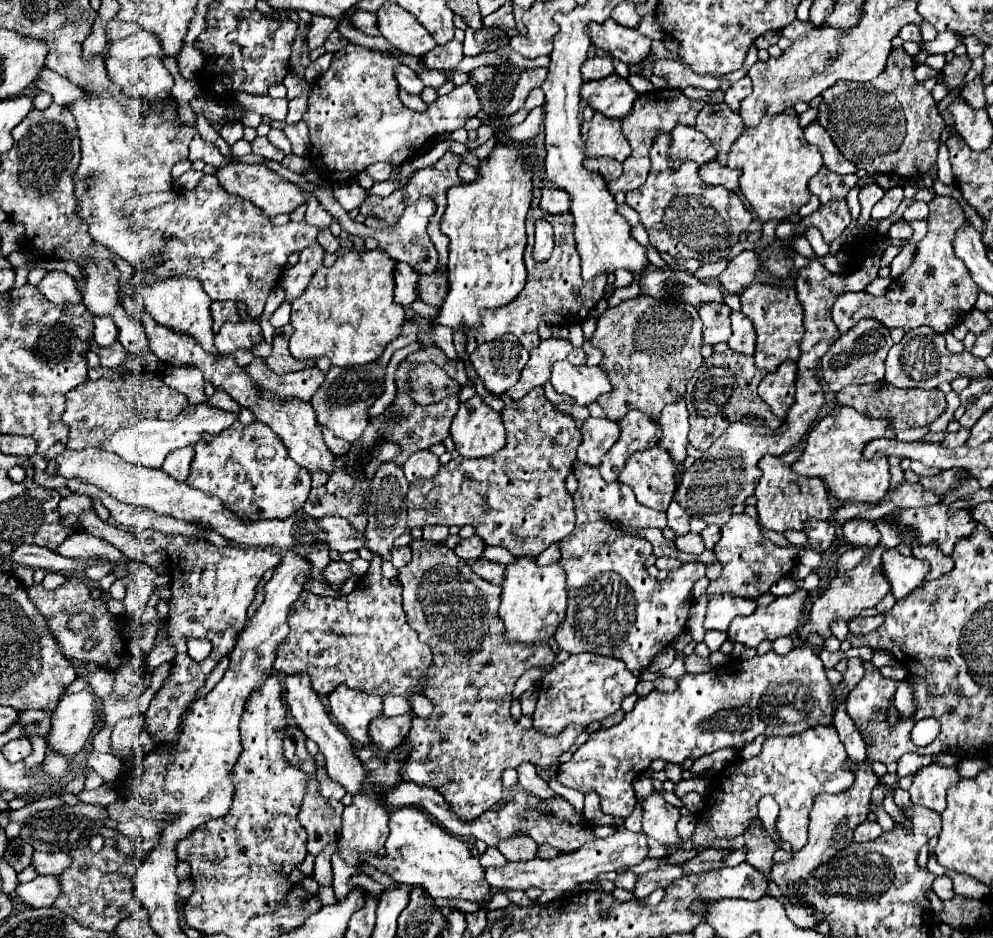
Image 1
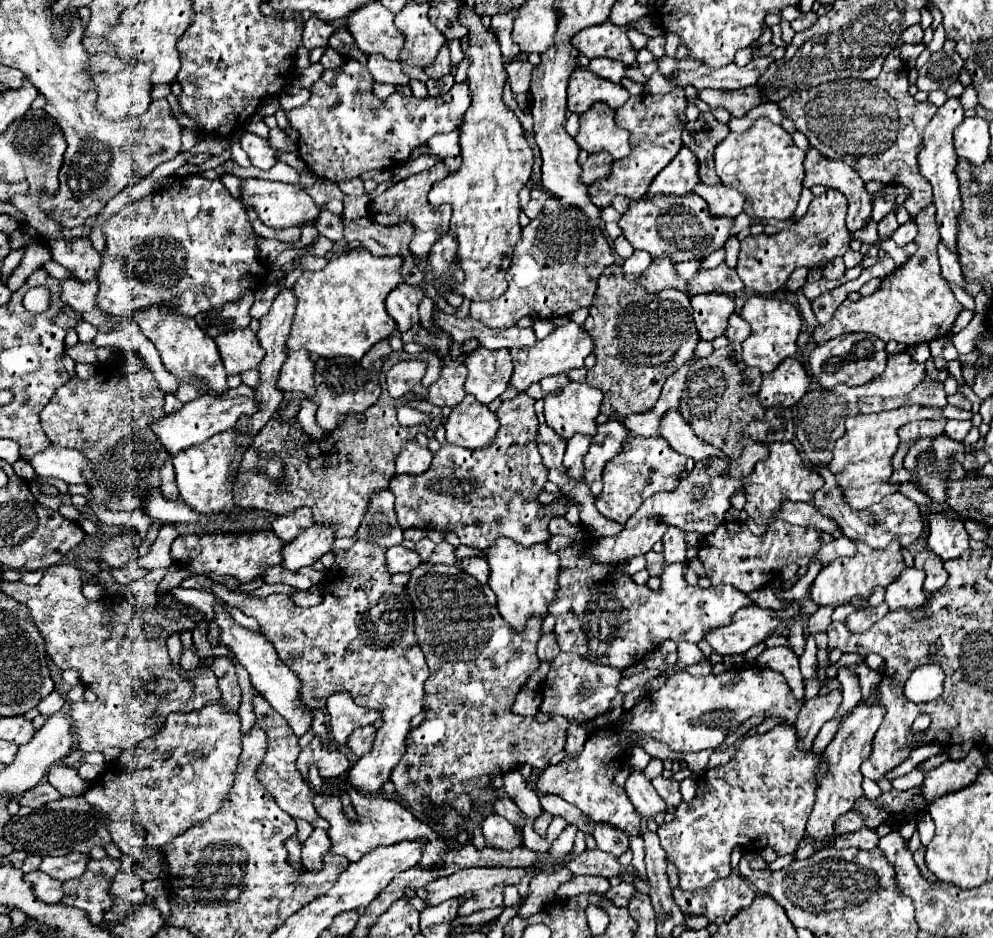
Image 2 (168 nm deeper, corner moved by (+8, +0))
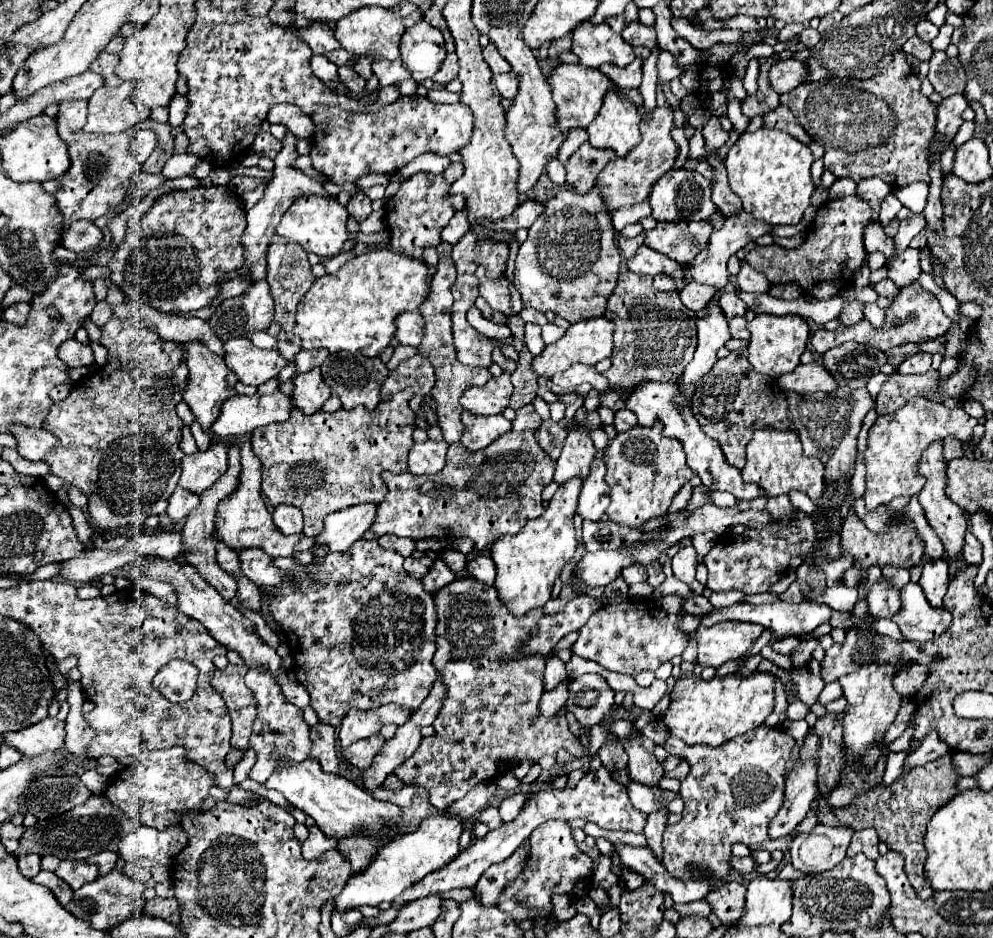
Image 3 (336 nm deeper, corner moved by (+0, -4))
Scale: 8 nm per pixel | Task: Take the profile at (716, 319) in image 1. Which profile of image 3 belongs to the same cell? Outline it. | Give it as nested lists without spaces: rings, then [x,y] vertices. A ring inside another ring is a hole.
[[[727,293],[727,295],[723,295],[723,297],[719,299],[719,307],[721,307],[721,311],[723,311],[723,315],[725,315],[727,321],[731,321],[731,319],[737,317],[737,315],[745,315],[745,313],[749,311],[747,303],[743,303],[743,301],[737,297],[737,293]]]

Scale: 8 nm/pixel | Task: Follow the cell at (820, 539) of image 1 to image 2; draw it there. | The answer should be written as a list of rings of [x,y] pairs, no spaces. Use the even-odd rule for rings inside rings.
[[[725,521],[703,539],[697,557],[713,585],[733,585],[735,589],[749,593],[777,579],[781,567],[787,563],[809,565],[809,559],[815,555],[815,551],[831,541],[833,537],[829,533],[823,533],[815,527],[797,527],[791,523],[775,521],[767,527],[765,535],[755,537],[745,523]]]

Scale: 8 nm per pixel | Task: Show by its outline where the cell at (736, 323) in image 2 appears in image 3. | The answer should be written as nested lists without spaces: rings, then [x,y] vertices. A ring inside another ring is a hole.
[[[735,317],[733,321],[729,321],[729,329],[731,329],[733,339],[743,339],[743,341],[751,339],[751,335],[747,331],[747,319],[745,317]]]

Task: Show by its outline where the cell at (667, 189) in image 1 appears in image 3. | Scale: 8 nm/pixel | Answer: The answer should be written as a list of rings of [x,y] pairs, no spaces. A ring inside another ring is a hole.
[[[657,223],[653,229],[645,231],[645,245],[675,259],[681,265],[689,265],[711,235],[711,223]]]

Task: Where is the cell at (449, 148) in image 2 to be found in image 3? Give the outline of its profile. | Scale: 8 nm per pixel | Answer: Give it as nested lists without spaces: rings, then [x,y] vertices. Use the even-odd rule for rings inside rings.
[[[427,153],[427,155],[419,155],[419,159],[407,163],[407,167],[403,167],[401,171],[397,171],[395,177],[399,179],[407,179],[413,173],[419,171],[429,171],[429,173],[443,173],[445,167],[449,167],[449,157],[445,155],[435,155],[435,153]]]

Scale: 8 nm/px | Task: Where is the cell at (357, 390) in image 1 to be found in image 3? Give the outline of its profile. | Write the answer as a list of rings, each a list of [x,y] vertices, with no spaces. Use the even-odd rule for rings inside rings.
[[[335,353],[329,355],[325,359],[325,363],[321,365],[321,373],[323,373],[323,381],[329,385],[331,395],[339,397],[343,403],[343,409],[355,409],[359,405],[363,405],[367,411],[373,411],[379,405],[379,389],[383,385],[383,381],[389,377],[389,369],[387,365],[377,359],[377,357],[363,357],[363,355],[347,355],[347,353]]]

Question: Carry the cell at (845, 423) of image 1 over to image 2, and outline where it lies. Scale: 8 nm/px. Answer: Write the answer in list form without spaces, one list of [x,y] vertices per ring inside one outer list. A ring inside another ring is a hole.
[[[905,405],[893,411],[883,411],[877,415],[855,415],[847,417],[847,431],[841,439],[837,439],[835,449],[833,449],[833,461],[829,469],[837,475],[837,481],[845,493],[845,501],[853,509],[867,509],[885,495],[891,495],[897,491],[897,485],[889,483],[893,475],[893,465],[891,459],[899,447],[899,437],[897,429],[919,419],[961,419],[969,421],[973,417],[971,411],[963,411],[953,405],[945,405],[943,409],[935,407],[923,407],[923,405]]]

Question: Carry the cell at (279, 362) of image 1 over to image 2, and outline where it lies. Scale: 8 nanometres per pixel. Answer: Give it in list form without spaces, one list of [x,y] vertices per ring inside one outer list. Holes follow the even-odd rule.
[[[289,351],[287,361],[281,367],[281,375],[277,379],[277,387],[287,391],[299,391],[307,397],[315,395],[313,383],[313,361],[309,359],[307,351]]]

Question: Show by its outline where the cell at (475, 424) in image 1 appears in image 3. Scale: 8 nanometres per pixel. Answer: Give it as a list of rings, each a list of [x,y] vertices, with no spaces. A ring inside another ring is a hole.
[[[463,411],[461,421],[465,425],[465,431],[461,435],[461,443],[469,451],[479,451],[485,449],[489,443],[493,443],[497,437],[507,433],[511,429],[511,421],[507,421],[503,415],[471,415]]]

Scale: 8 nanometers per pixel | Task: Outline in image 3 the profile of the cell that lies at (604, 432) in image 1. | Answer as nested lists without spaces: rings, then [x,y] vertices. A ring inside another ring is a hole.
[[[569,479],[563,483],[549,507],[539,519],[529,521],[523,531],[517,535],[503,535],[491,547],[491,559],[497,565],[497,579],[493,587],[499,593],[499,599],[505,607],[511,607],[511,613],[523,617],[535,607],[543,607],[551,599],[553,583],[557,581],[561,569],[573,559],[577,547],[577,533],[573,527],[573,517],[577,513],[577,499],[581,491],[581,479]]]

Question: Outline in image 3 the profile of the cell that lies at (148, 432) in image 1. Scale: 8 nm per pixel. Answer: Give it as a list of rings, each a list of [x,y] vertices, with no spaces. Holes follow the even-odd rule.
[[[275,391],[273,395],[235,395],[221,405],[221,413],[211,425],[213,435],[233,437],[251,433],[257,427],[287,421],[293,399]]]

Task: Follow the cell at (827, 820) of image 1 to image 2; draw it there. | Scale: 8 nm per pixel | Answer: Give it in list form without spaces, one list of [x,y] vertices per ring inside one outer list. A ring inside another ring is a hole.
[[[859,663],[853,671],[859,677],[863,699],[853,709],[853,713],[849,713],[849,717],[843,719],[843,723],[839,725],[839,731],[835,733],[833,741],[823,751],[823,767],[819,769],[819,775],[817,775],[819,777],[817,779],[817,799],[815,799],[815,807],[813,807],[809,823],[807,823],[807,833],[821,845],[831,837],[831,827],[833,827],[835,819],[839,815],[851,811],[855,799],[859,799],[859,795],[863,795],[863,789],[861,789],[863,775],[861,775],[859,767],[871,755],[873,737],[875,737],[875,733],[877,733],[877,729],[883,721],[883,715],[885,715],[885,709],[881,705],[867,705],[869,697],[877,691],[883,675],[869,669],[865,663]]]

